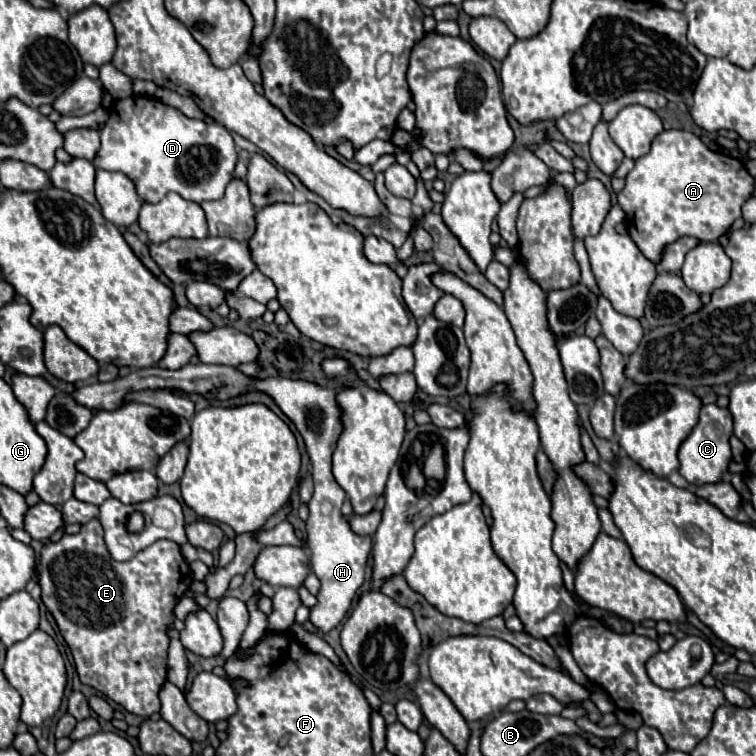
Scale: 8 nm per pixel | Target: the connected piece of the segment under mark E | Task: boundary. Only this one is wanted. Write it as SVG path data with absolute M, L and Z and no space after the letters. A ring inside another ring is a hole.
M92 519L84 523L76 535L64 535L58 543L46 543L40 553L40 563L42 571L38 583L42 587L42 601L52 613L68 647L72 649L80 681L106 695L108 699L124 707L128 713L146 719L152 713L158 713L158 693L168 677L168 627L174 625L174 605L178 597L182 597L192 585L192 571L182 559L180 545L162 539L152 543L152 547L140 551L140 555L134 555L132 561L118 563L112 559L104 543L104 531L100 521ZM116 647L126 647L128 657L116 659Z

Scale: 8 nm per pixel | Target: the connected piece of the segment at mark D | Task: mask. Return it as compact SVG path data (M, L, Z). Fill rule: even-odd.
M132 95L126 99L114 101L110 109L110 117L106 125L100 129L100 139L102 139L102 147L94 159L94 165L98 169L120 171L128 175L134 181L140 199L148 203L158 203L168 193L178 193L184 199L190 199L196 203L202 203L208 199L220 199L226 191L226 185L234 177L234 165L238 161L232 135L228 133L226 127L218 123L204 123L200 119L190 119L174 107L154 97L142 97L142 95Z

